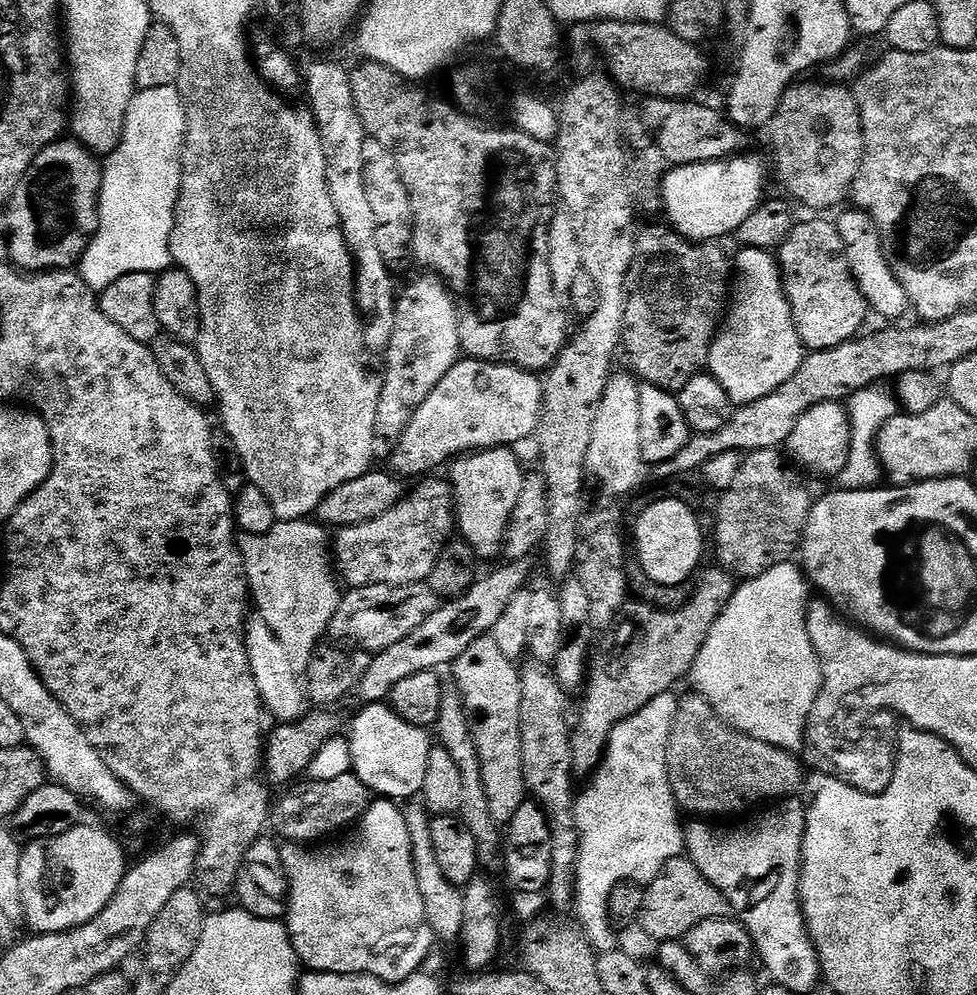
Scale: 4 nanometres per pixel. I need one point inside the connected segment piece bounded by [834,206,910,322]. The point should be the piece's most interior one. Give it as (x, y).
(884, 295)

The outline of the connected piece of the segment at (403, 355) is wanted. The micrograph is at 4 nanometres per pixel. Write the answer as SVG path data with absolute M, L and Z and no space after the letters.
M424 274L408 289L399 293L396 301L396 321L390 346L386 350L388 369L383 369L384 385L378 402L378 418L374 422L373 457L391 457L396 440L410 426L414 410L430 398L430 390L446 378L446 374L461 359L460 309L449 285L435 274Z

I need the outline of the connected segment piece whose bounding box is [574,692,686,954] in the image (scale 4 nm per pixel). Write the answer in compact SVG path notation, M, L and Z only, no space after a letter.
M663 692L658 698L654 698L646 706L642 706L642 710L638 710L630 718L626 718L621 724L616 725L616 729L610 734L608 746L604 749L604 761L601 762L599 768L592 773L588 784L576 797L576 830L580 834L580 851L576 854L576 883L574 885L574 913L575 919L584 935L587 936L588 944L592 947L596 954L602 952L617 951L616 932L614 921L608 914L608 899L614 890L614 886L631 882L646 886L653 878L660 873L662 866L666 866L666 862L670 862L674 858L685 855L684 847L684 830L685 825L680 824L680 816L682 817L681 809L676 803L672 787L670 786L670 778L668 777L668 767L666 766L666 742L670 742L670 726L674 726L674 714L676 713L677 697L672 692Z

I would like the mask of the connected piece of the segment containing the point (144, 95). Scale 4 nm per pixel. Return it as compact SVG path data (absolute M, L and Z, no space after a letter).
M168 85L160 89L137 91L128 107L122 142L103 161L100 225L78 265L78 274L93 290L102 290L118 282L118 278L126 274L135 272L159 274L173 267L170 234L176 217L176 203L180 201L186 137L188 137L188 111L179 87Z

